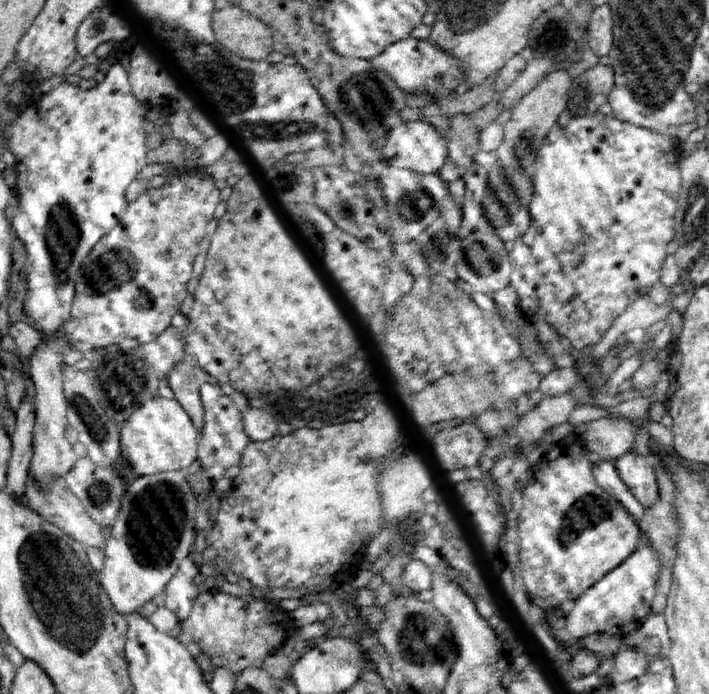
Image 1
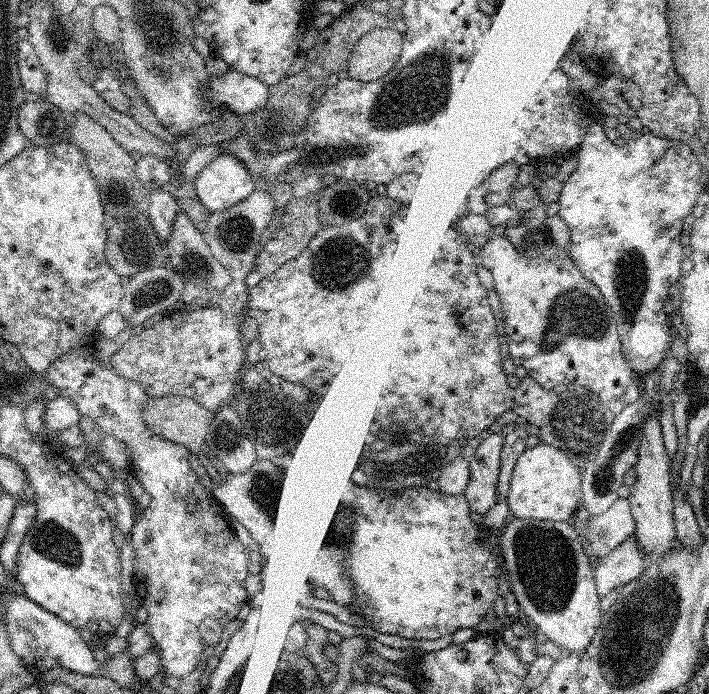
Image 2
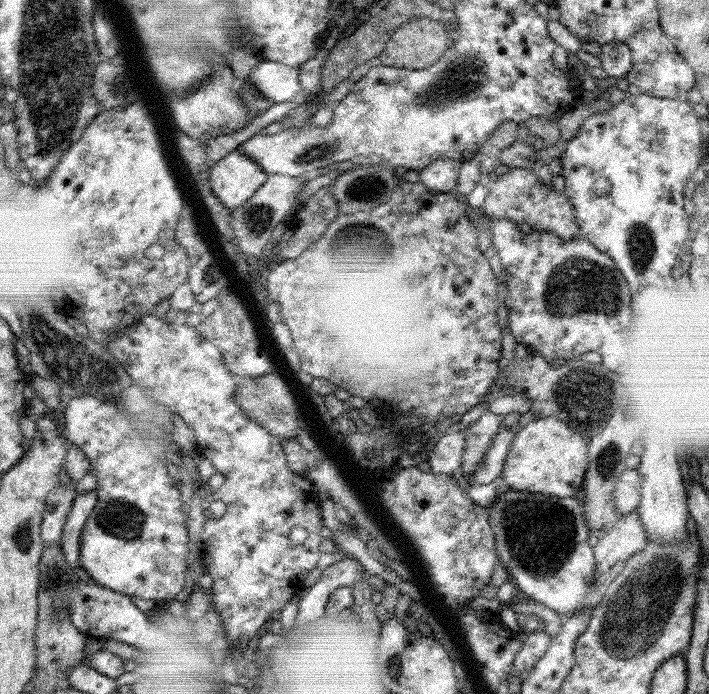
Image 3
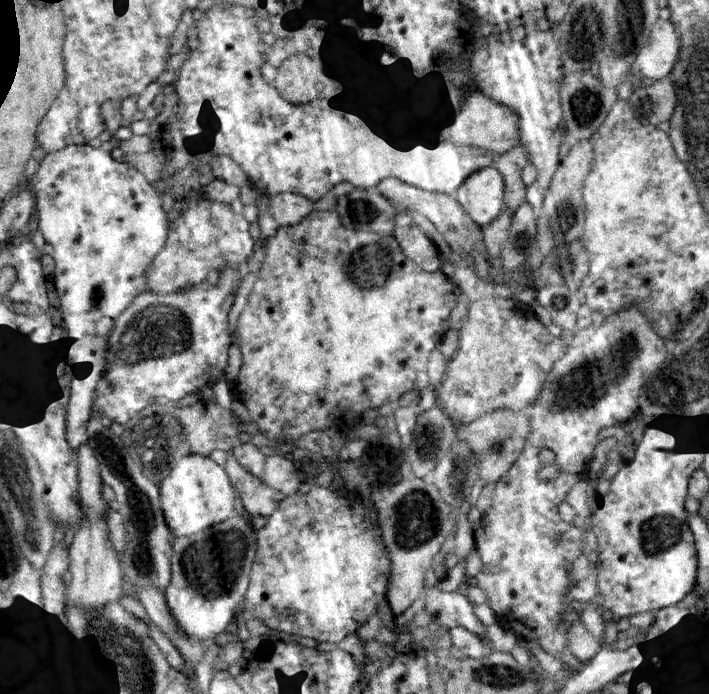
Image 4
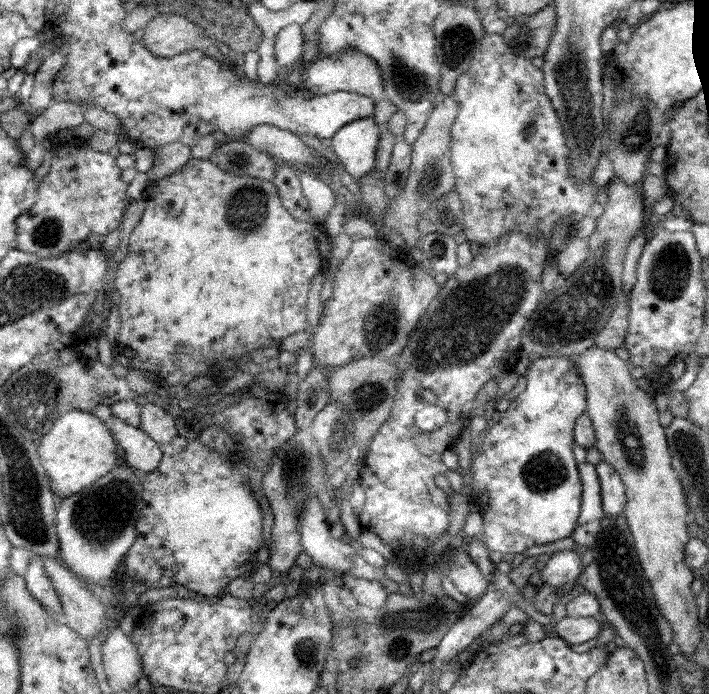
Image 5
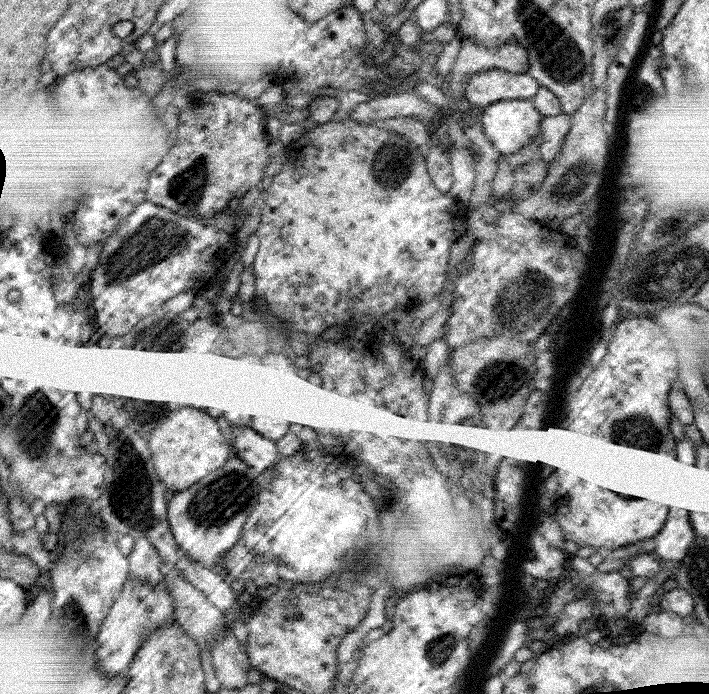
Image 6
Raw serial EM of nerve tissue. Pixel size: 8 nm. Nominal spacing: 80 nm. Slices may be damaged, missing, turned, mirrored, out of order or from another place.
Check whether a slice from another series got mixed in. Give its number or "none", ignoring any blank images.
none

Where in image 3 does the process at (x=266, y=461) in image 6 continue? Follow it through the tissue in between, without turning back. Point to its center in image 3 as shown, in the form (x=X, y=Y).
(x=489, y=469)

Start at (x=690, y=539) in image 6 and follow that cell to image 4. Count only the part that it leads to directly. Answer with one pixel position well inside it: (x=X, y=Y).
(x=708, y=573)

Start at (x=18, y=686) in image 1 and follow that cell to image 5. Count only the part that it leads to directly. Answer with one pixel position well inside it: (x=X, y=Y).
(x=1, y=664)

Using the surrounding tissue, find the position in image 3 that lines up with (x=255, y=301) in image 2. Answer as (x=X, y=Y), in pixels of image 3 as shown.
(x=273, y=291)

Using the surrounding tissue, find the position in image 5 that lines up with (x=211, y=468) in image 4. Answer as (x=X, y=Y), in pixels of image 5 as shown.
(x=95, y=423)

